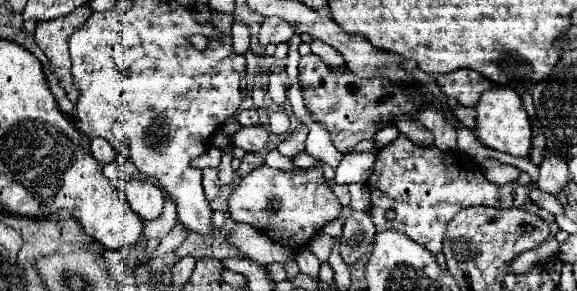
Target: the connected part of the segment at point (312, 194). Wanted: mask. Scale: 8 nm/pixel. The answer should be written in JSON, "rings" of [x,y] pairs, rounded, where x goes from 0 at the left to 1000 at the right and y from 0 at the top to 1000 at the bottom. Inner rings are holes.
{"rings":[[[451,567],[412,629],[406,663],[399,670],[395,725],[406,759],[430,766],[461,801],[468,821],[499,842],[506,856],[520,856],[568,759],[586,746],[593,704],[582,684],[582,670],[565,643],[565,615],[555,574],[516,581],[499,595],[471,581],[464,567]]]}

